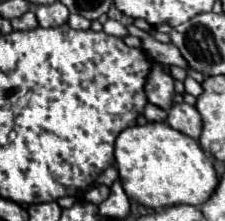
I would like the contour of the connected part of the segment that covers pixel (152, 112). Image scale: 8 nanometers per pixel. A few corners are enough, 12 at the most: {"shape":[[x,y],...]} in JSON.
{"shape":[[151,103],[144,108],[148,121],[164,121],[167,111]]}

